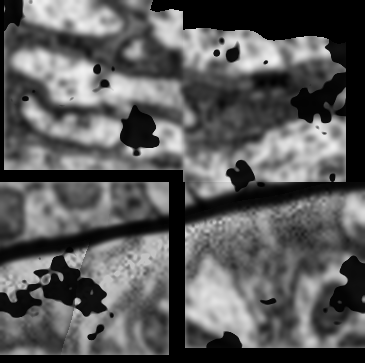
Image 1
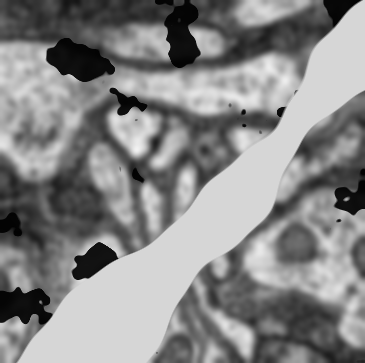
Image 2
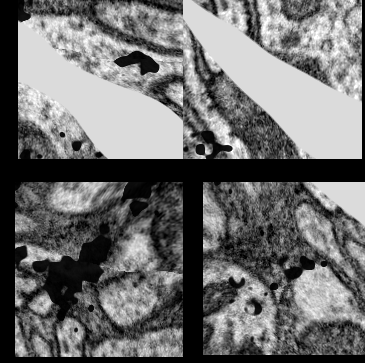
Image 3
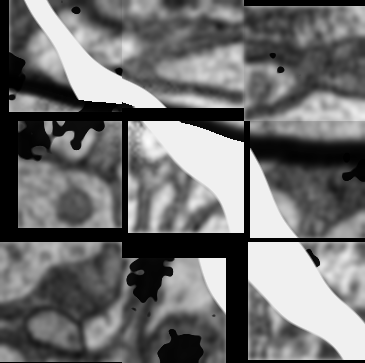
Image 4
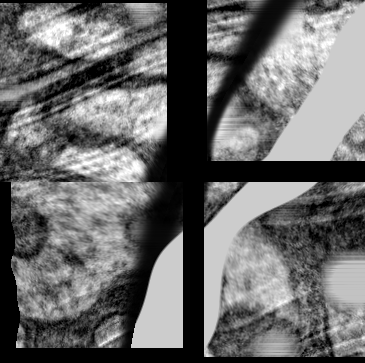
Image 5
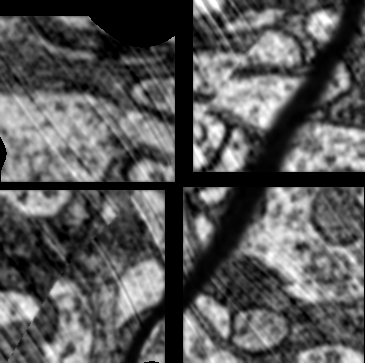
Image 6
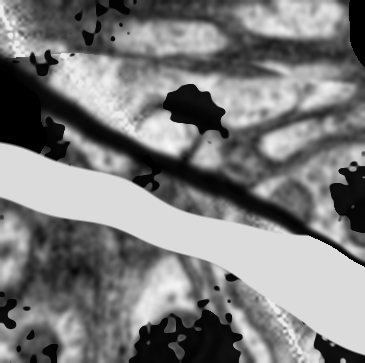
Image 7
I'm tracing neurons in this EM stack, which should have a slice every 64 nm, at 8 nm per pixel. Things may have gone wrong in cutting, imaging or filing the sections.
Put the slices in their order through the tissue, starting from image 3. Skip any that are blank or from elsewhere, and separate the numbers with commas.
3, 4, 5, 6, 2, 7, 1

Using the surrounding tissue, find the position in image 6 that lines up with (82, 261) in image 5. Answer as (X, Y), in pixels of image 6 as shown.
(292, 247)

